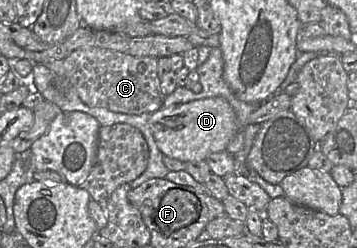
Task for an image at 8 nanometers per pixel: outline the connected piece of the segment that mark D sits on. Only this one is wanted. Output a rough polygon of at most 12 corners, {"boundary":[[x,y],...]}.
{"boundary":[[222,97],[162,107],[149,124],[182,162],[225,151],[239,130]]}

